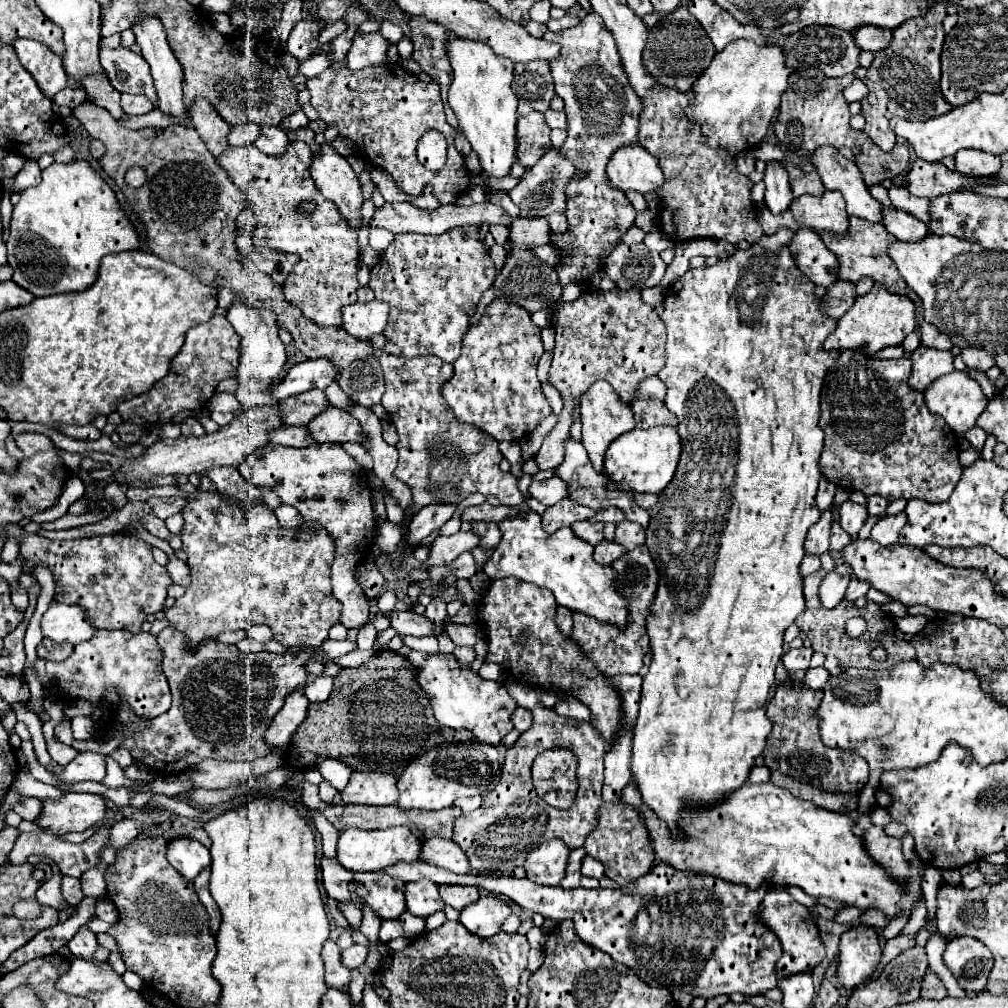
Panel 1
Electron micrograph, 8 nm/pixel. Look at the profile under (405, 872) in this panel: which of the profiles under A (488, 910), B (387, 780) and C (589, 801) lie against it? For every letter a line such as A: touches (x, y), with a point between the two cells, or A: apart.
A: touches (491, 893)
B: apart
C: touches (490, 872)

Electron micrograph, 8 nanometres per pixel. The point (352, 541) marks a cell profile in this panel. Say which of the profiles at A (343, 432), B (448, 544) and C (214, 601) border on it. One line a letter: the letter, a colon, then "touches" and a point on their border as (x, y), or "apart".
A: touches (328, 442)
B: apart
C: touches (331, 565)

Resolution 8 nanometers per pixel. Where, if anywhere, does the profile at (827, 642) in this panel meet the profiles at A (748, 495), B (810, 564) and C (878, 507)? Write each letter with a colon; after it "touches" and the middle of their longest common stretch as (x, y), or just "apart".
A: touches (804, 601)
B: touches (812, 572)
C: apart

